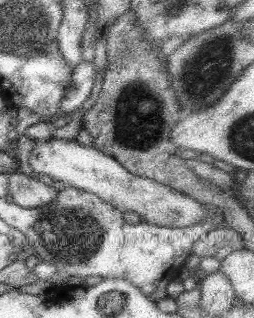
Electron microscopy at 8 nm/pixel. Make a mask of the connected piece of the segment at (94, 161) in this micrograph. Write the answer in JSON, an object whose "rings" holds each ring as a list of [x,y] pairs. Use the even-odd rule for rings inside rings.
{"rings":[[[48,139],[35,142],[27,162],[32,172],[44,174],[54,183],[62,182],[66,187],[95,195],[120,213],[130,212],[138,216],[140,222],[182,228],[198,223],[205,216],[204,206],[197,201],[145,177],[135,176],[116,163],[111,156],[106,156],[106,153],[98,152],[98,149],[91,146],[81,145],[75,140]]]}

